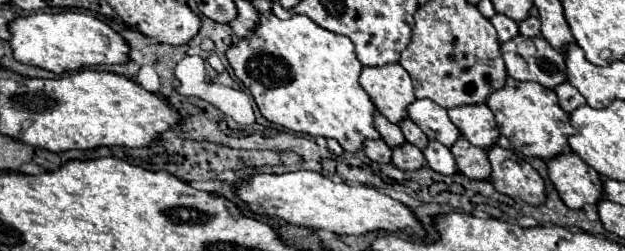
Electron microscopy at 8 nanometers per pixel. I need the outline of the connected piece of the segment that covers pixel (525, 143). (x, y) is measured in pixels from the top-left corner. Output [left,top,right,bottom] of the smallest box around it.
[487,78,575,160]

